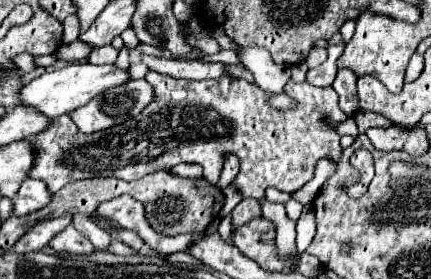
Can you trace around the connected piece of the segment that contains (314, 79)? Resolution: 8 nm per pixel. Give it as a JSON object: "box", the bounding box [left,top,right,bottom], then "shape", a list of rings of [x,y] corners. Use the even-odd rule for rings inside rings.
{"box":[306,41,346,87],"shape":[[[344,41],[329,46],[327,49],[328,57],[326,61],[324,61],[320,67],[310,69],[308,75],[306,75],[306,81],[308,81],[310,85],[314,85],[314,87],[330,87],[338,71],[336,65],[337,59],[343,53],[345,46],[346,43]]]}

